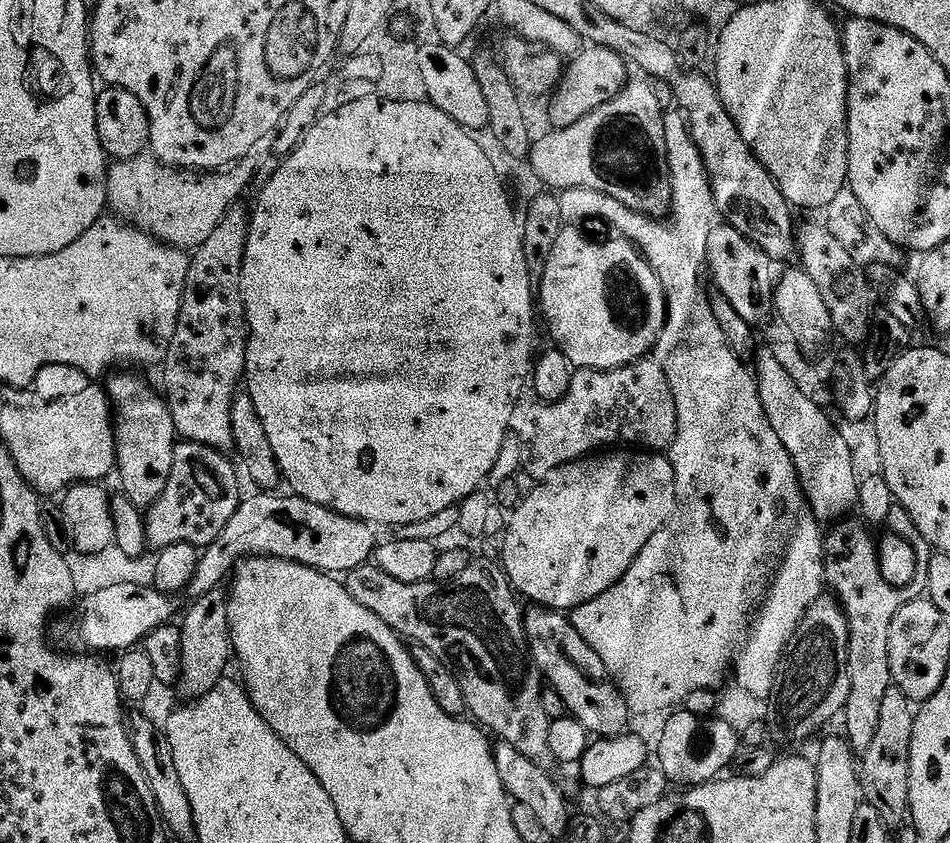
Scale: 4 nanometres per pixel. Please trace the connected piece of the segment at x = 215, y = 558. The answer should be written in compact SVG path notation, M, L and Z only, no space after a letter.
M295 494L256 495L260 496L245 495L241 499L234 510L234 518L226 522L226 530L201 551L196 573L186 589L189 597L217 591L223 585L220 583L231 577L236 565L250 556L273 556L329 574L353 572L373 559L378 547L378 539L372 533L375 532L373 525L331 512Z

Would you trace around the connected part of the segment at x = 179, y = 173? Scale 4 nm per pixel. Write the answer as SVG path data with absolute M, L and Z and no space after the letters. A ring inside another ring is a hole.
M148 154L133 160L113 163L108 169L108 202L121 220L155 236L164 244L195 250L214 234L222 218L237 203L256 172L255 159L249 158L227 170L201 174L195 170L177 170L161 164Z

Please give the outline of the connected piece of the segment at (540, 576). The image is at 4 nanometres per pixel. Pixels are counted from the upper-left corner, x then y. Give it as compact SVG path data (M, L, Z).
M616 450L611 454L596 454L591 458L575 460L573 464L564 464L539 481L536 489L523 497L511 513L502 535L502 567L513 589L525 601L532 600L528 602L568 614L613 588L624 577L626 570L630 570L634 558L638 558L646 542L661 532L675 514L676 479L667 455Z

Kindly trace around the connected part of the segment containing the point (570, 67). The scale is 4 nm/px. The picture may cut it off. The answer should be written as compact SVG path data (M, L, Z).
M595 46L581 47L575 56L567 61L560 84L552 93L548 104L548 120L553 129L574 126L586 114L598 110L606 102L610 102L620 92L623 92L625 84L629 83L630 75L626 69L626 61L614 50L597 48Z

